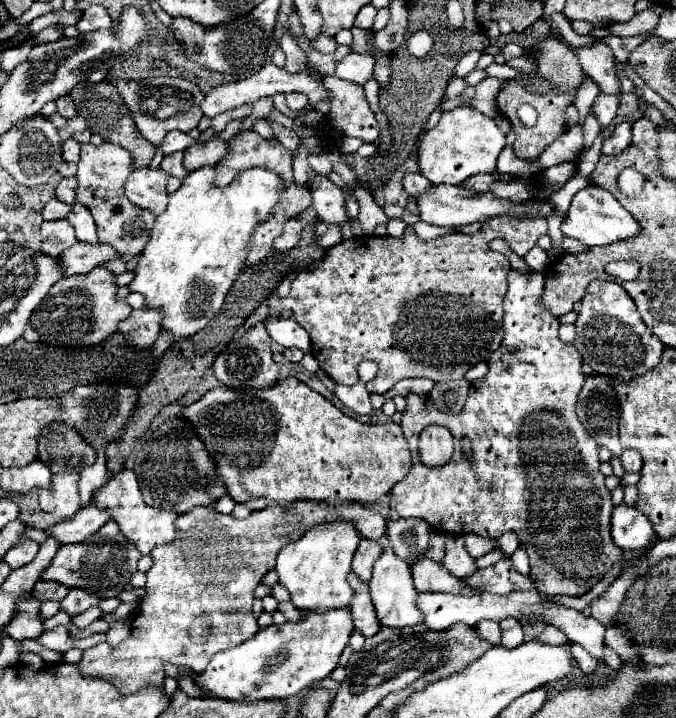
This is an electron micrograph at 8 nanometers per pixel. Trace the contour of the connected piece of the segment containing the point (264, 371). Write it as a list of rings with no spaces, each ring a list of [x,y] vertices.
[[[256,323],[254,327],[250,327],[240,339],[228,343],[228,347],[216,357],[212,369],[216,379],[222,385],[228,385],[232,389],[238,391],[246,391],[246,389],[264,389],[270,387],[278,381],[278,365],[272,359],[272,351],[270,351],[270,335],[266,333],[264,323]]]

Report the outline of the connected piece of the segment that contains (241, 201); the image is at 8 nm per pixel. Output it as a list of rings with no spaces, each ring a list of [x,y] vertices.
[[[214,165],[196,169],[188,173],[182,187],[168,197],[168,207],[162,215],[156,217],[150,229],[150,241],[146,243],[142,255],[138,257],[138,265],[134,269],[134,279],[128,285],[130,291],[144,295],[146,309],[160,309],[162,311],[162,325],[160,331],[168,331],[172,335],[170,343],[176,345],[200,329],[208,325],[208,321],[220,311],[224,305],[226,293],[230,291],[232,283],[240,275],[246,255],[248,255],[248,241],[250,231],[268,219],[276,199],[284,193],[284,181],[268,171],[268,169],[248,169],[242,171],[232,185],[216,187],[214,185],[216,169]]]

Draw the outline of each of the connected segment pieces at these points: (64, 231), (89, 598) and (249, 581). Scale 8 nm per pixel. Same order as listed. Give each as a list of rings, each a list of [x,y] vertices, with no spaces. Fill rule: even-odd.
[[[66,219],[44,221],[42,223],[42,253],[50,257],[58,257],[68,245],[74,245],[74,229]]]
[[[72,587],[70,589],[70,593],[64,597],[64,601],[62,601],[62,607],[64,607],[64,611],[68,613],[68,615],[80,615],[80,613],[84,613],[88,607],[92,607],[92,605],[98,605],[98,597],[94,597],[92,593],[88,593],[88,591],[84,591],[84,589],[80,589],[80,587]]]
[[[294,501],[288,507],[276,505],[250,513],[242,521],[216,513],[210,507],[194,507],[190,513],[180,515],[176,519],[174,541],[150,551],[154,565],[146,573],[146,597],[132,619],[132,633],[118,647],[100,643],[86,649],[78,663],[80,675],[100,677],[116,685],[120,695],[132,695],[146,685],[164,685],[164,663],[202,673],[216,651],[236,647],[258,633],[260,627],[252,615],[254,589],[274,569],[280,549],[288,541],[302,537],[312,525],[340,519],[352,521],[364,539],[378,541],[386,531],[384,517],[358,503],[328,507],[316,501]],[[196,617],[206,617],[212,623],[210,635],[202,643],[194,643],[188,637],[188,627]]]

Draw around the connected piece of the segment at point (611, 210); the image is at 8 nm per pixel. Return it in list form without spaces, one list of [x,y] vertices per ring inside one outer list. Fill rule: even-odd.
[[[588,185],[578,191],[572,199],[570,211],[562,223],[562,233],[574,239],[580,239],[586,245],[610,245],[616,241],[626,241],[640,233],[638,221],[616,201],[612,193],[598,185]]]

